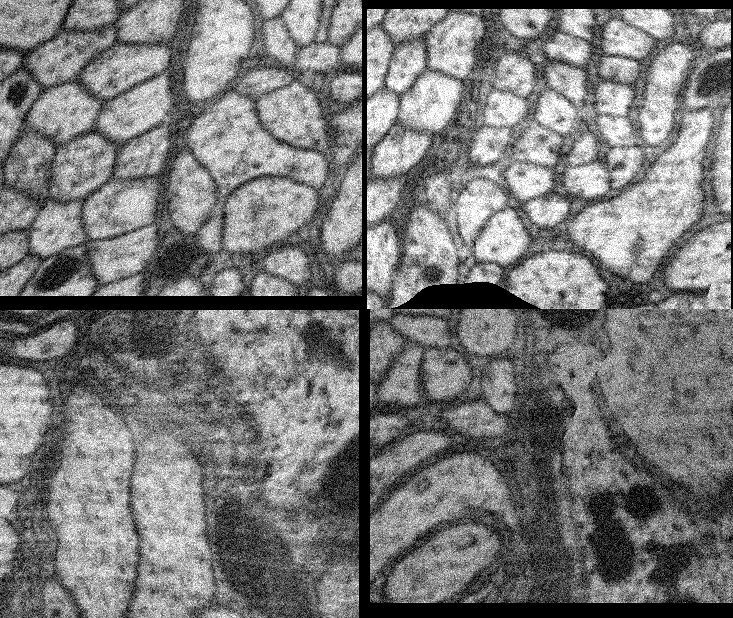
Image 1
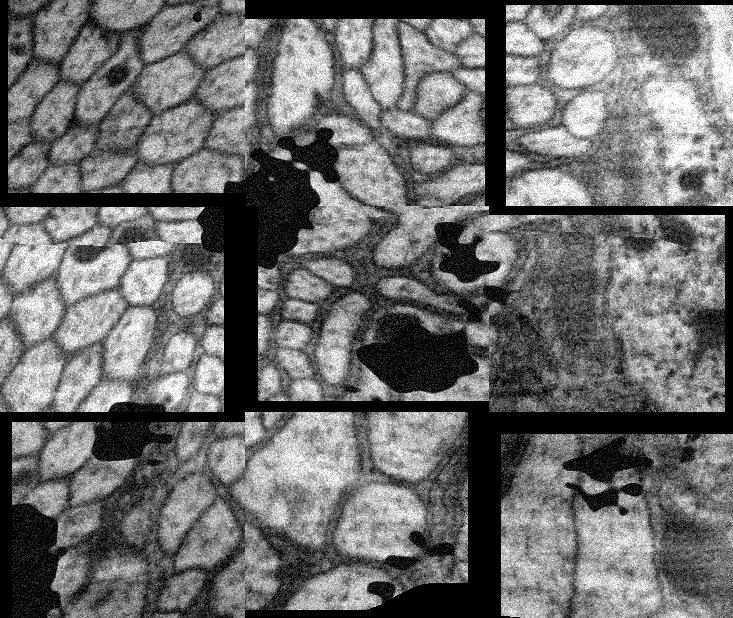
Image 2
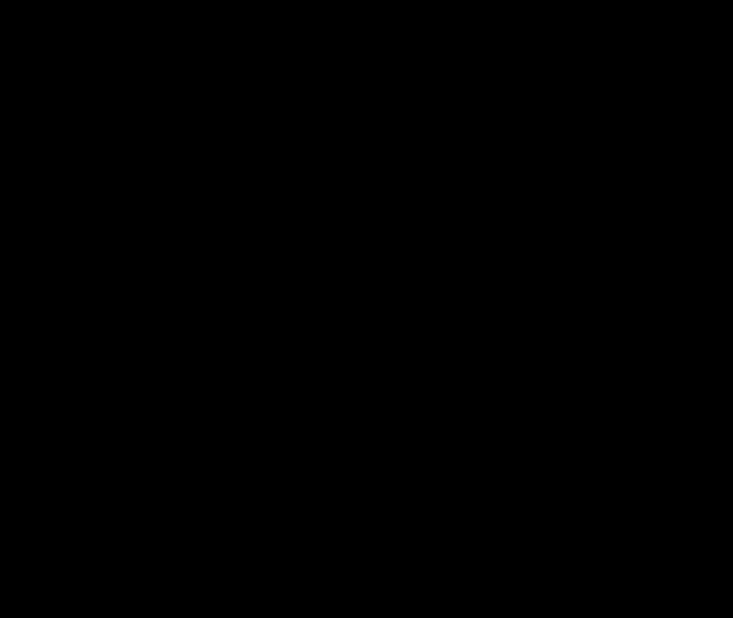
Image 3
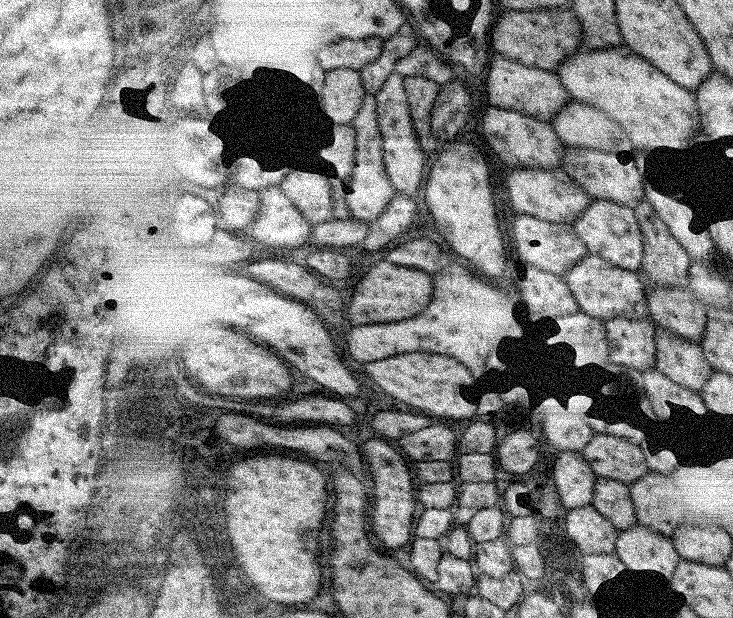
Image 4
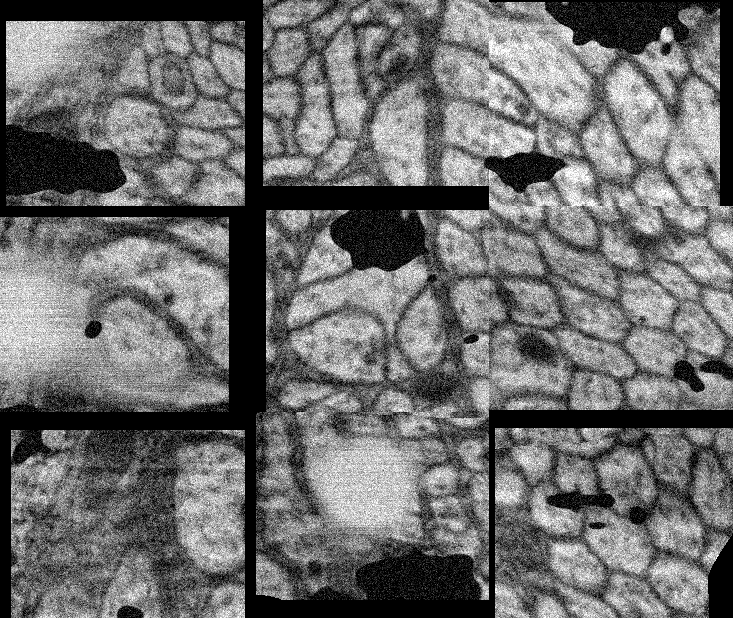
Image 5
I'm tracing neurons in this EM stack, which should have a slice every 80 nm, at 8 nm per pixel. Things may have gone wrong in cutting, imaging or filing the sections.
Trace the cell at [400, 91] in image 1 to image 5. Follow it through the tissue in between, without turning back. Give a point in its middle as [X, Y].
[575, 476]

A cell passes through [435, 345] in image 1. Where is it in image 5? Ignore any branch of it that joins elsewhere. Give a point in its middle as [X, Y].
[194, 144]

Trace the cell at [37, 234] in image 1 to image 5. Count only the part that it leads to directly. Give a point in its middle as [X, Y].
[533, 302]

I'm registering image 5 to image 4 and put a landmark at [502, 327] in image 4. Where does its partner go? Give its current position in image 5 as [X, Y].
[422, 282]

